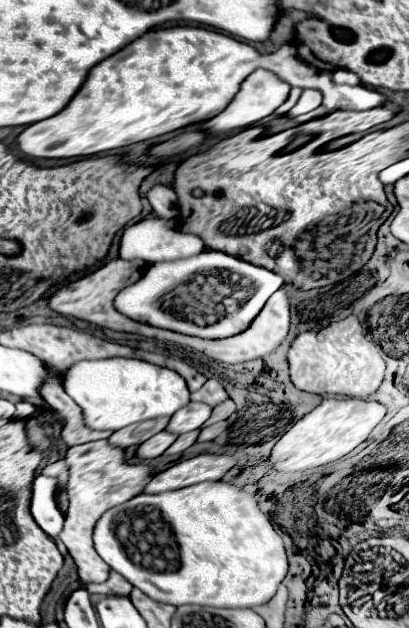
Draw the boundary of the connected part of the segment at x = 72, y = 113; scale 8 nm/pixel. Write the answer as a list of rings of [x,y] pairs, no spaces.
[[[166,27],[166,29],[154,29],[148,31],[144,37],[132,41],[128,47],[120,49],[118,53],[104,59],[100,65],[94,65],[88,73],[88,79],[80,87],[80,91],[74,95],[74,99],[68,103],[66,109],[62,109],[58,115],[38,121],[26,131],[18,135],[18,145],[22,153],[30,157],[90,157],[96,153],[106,153],[112,149],[120,149],[132,143],[140,143],[146,139],[154,139],[166,133],[172,133],[176,129],[212,119],[220,111],[228,107],[228,103],[234,99],[236,91],[240,91],[242,81],[256,69],[270,69],[284,81],[288,81],[292,87],[304,87],[304,89],[318,89],[324,95],[324,103],[328,111],[336,109],[356,109],[366,111],[374,107],[382,107],[388,99],[370,87],[364,85],[338,85],[332,81],[332,71],[320,71],[308,63],[304,63],[298,57],[298,51],[292,43],[282,45],[276,53],[262,55],[252,45],[238,41],[234,37],[228,37],[214,29],[204,27]]]

